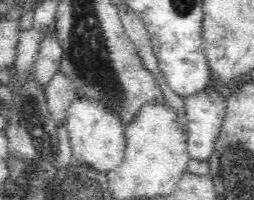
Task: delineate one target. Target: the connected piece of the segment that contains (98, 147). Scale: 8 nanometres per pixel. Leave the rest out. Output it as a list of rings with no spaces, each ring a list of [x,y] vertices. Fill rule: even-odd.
[[[79,97],[69,106],[64,123],[70,139],[72,160],[87,163],[91,170],[100,173],[115,170],[123,161],[123,150],[126,147],[125,127],[122,126],[121,116],[105,104],[102,99]]]

